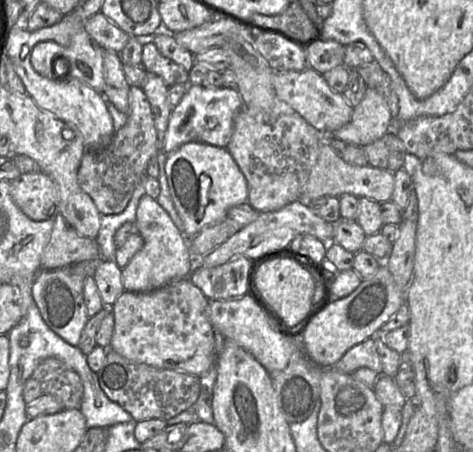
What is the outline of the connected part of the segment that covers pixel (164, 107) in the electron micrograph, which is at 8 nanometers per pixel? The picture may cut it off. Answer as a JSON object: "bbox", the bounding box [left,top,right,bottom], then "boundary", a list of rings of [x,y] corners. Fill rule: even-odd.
{"bbox":[142,72,173,152],"boundary":[[[147,72],[147,79],[142,90],[149,100],[153,113],[154,125],[157,130],[157,138],[159,141],[159,152],[163,149],[169,117],[173,109],[169,103],[168,89],[169,87],[160,76]]]}

